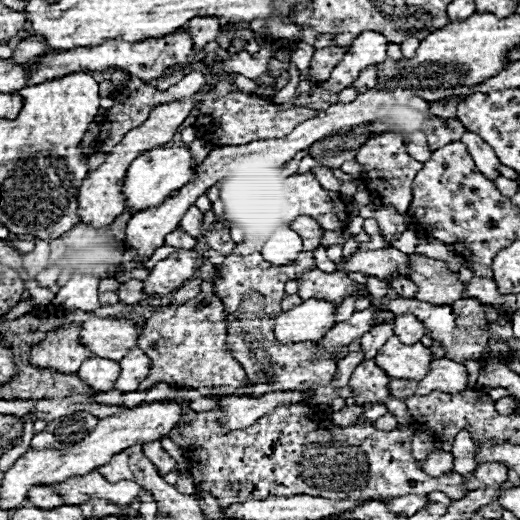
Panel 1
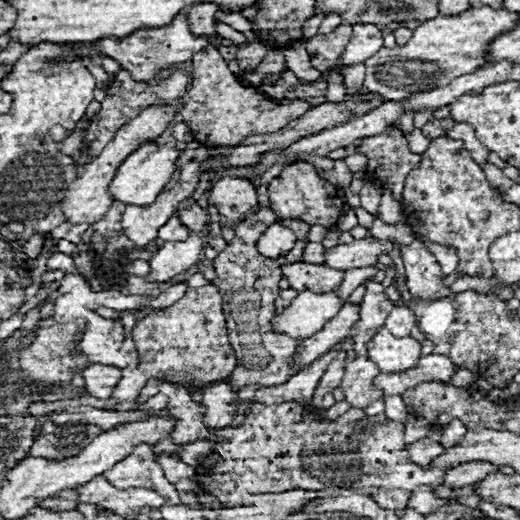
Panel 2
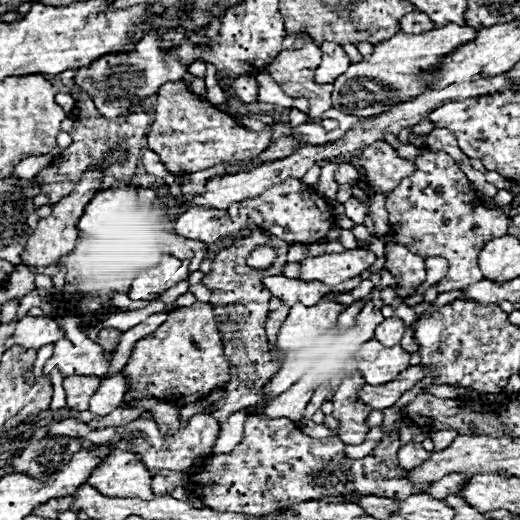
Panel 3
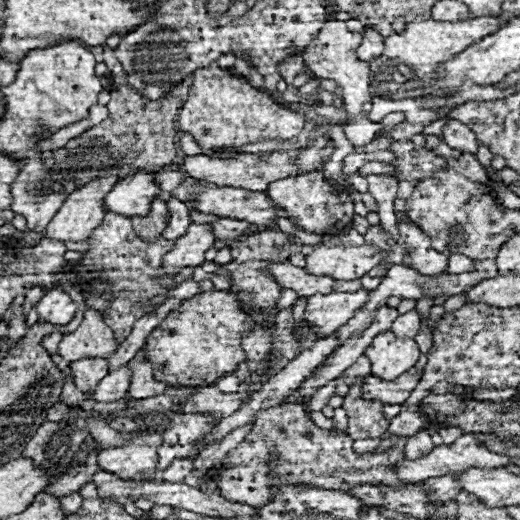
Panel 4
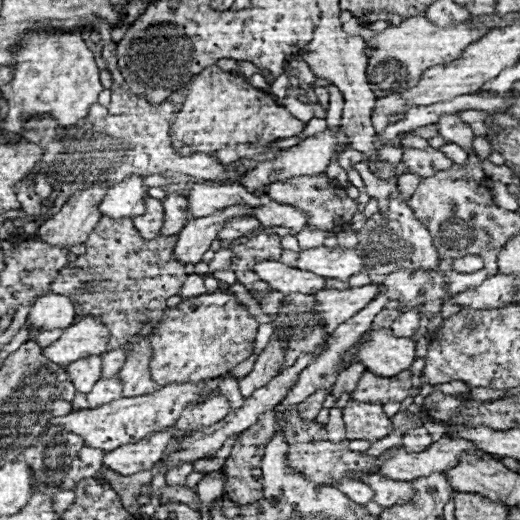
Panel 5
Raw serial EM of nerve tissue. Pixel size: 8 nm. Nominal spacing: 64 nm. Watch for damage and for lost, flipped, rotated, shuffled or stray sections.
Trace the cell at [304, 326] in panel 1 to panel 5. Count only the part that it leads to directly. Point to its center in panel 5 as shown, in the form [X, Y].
[333, 307]

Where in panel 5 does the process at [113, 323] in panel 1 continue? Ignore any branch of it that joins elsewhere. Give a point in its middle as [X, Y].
[89, 337]

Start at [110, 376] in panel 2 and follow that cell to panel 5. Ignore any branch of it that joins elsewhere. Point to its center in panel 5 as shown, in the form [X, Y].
[88, 372]

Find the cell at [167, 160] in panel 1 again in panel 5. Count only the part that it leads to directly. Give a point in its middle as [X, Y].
[127, 200]

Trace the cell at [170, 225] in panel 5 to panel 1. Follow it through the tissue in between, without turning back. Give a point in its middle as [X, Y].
[182, 242]

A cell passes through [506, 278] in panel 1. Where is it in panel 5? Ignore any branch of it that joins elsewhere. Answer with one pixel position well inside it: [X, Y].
[518, 256]

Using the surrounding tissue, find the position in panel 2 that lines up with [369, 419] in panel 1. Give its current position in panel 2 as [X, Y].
[363, 413]

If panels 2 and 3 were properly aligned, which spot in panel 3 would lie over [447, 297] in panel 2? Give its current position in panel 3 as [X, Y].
[437, 306]

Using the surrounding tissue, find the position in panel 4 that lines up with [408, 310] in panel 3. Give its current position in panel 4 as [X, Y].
[424, 306]

